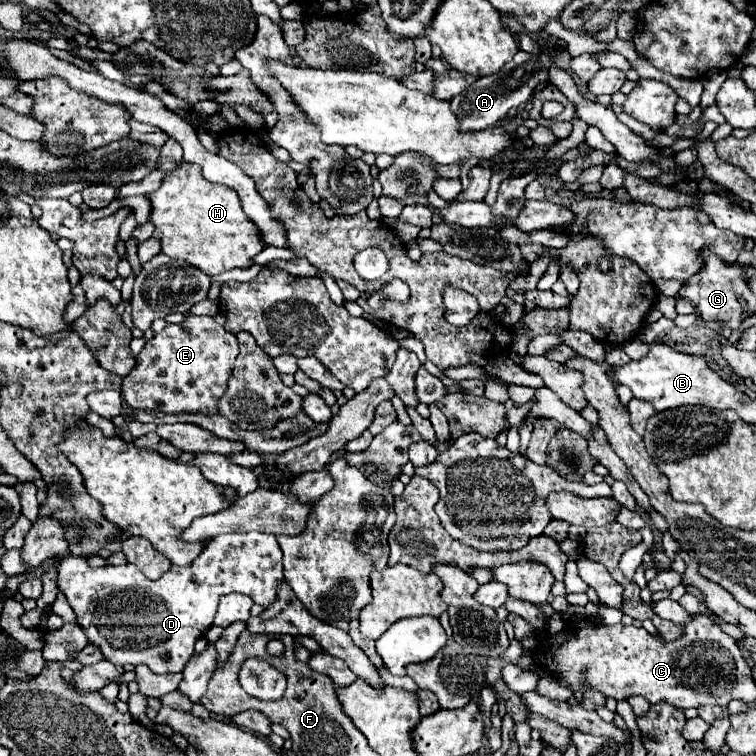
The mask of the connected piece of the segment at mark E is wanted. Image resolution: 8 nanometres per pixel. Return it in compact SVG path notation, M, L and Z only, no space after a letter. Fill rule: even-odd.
M188 315L180 325L166 325L138 355L138 369L124 377L122 397L136 411L218 415L218 399L238 357L238 339L212 317Z

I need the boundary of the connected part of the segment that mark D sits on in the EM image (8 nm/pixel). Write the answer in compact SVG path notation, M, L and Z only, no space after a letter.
M258 531L248 533L226 533L208 541L206 549L194 559L190 567L172 565L172 569L158 581L142 575L132 563L126 565L106 565L90 567L84 557L64 557L58 567L58 589L68 599L74 609L78 623L82 625L88 641L100 647L104 659L114 661L114 665L146 665L152 673L180 673L190 657L194 655L194 645L204 631L212 627L218 599L228 593L248 595L256 605L264 609L278 601L278 585L284 581L282 575L282 551L278 549L276 535L266 535Z

